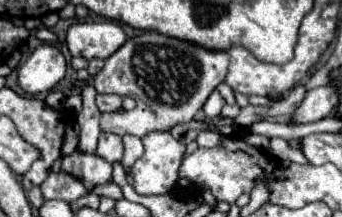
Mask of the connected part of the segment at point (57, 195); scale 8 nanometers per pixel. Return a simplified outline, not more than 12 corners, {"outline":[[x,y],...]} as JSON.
{"outline":[[49,171],[41,183],[45,199],[75,201],[87,195],[81,179]]}

